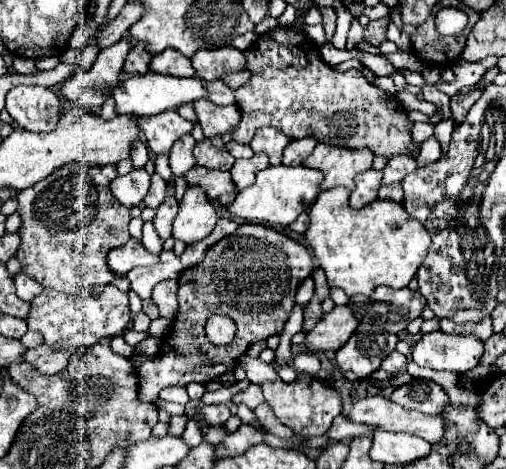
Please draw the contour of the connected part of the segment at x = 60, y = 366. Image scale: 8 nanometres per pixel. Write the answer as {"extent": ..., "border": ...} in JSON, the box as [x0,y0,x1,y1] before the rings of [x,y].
{"extent":[23,343,77,375],"border":[[[43,343],[35,349],[29,349],[23,359],[27,363],[31,363],[39,373],[53,375],[53,373],[63,371],[67,367],[69,357],[75,353],[77,353],[77,349],[51,349],[51,345]]]}

